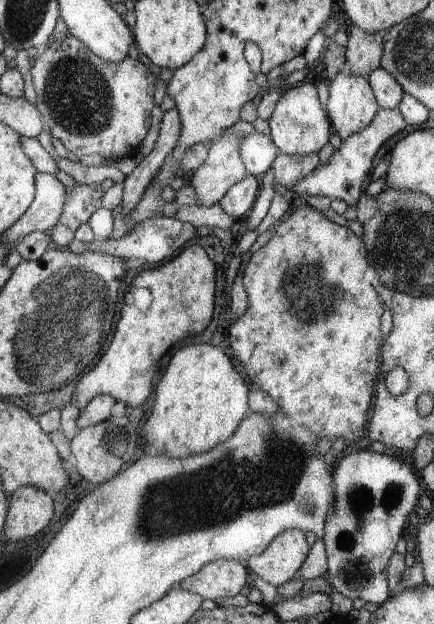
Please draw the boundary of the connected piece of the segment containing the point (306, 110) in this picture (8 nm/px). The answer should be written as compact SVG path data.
M303 81L301 86L294 84L293 88L287 88L283 92L280 101L276 104L276 110L268 120L270 138L275 143L280 153L295 156L309 156L318 154L319 150L327 144L331 125L327 120L327 114L319 102L317 88L313 84Z

